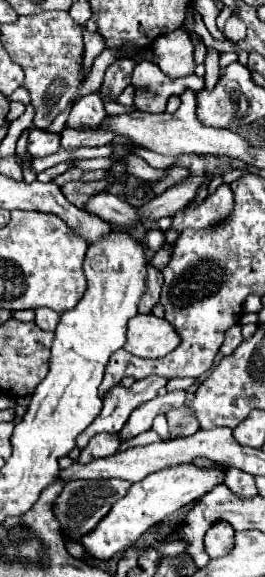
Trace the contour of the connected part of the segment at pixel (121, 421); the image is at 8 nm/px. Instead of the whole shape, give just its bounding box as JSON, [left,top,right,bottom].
[77,376,169,448]

